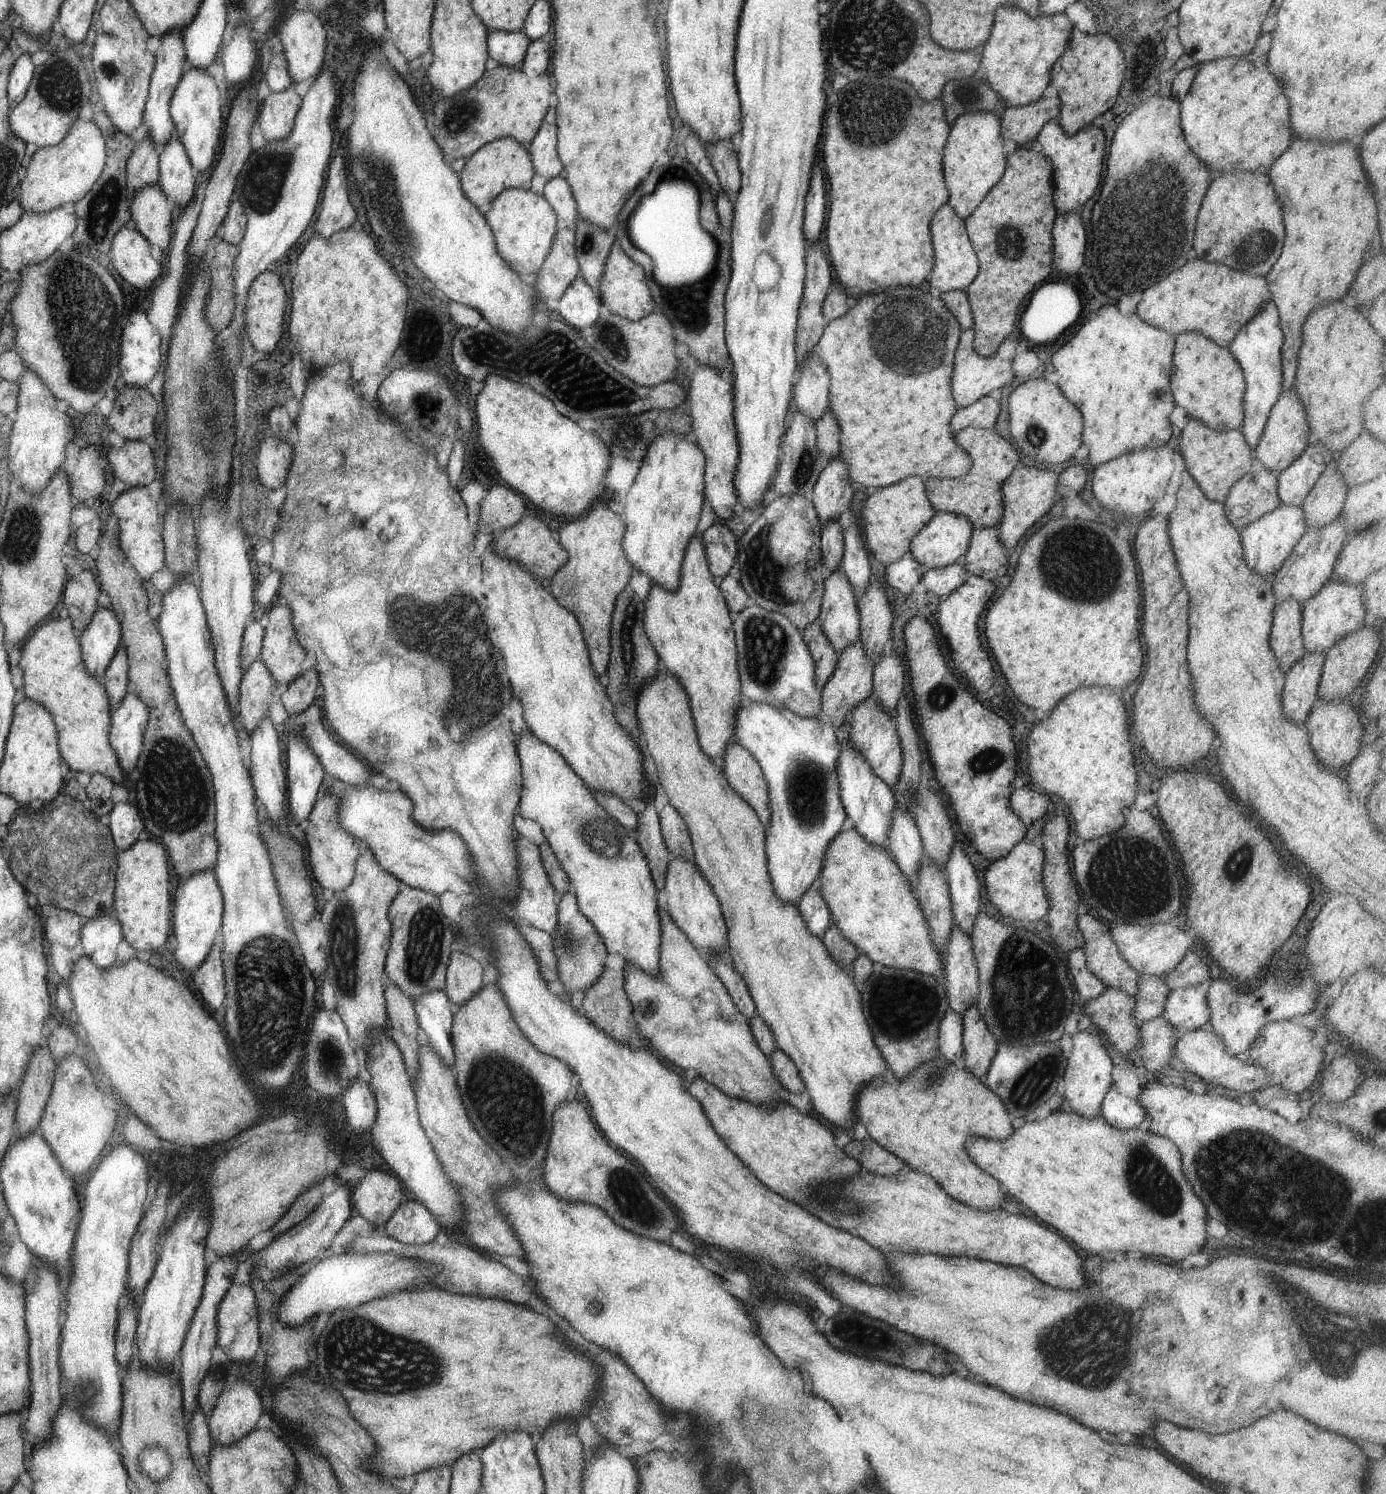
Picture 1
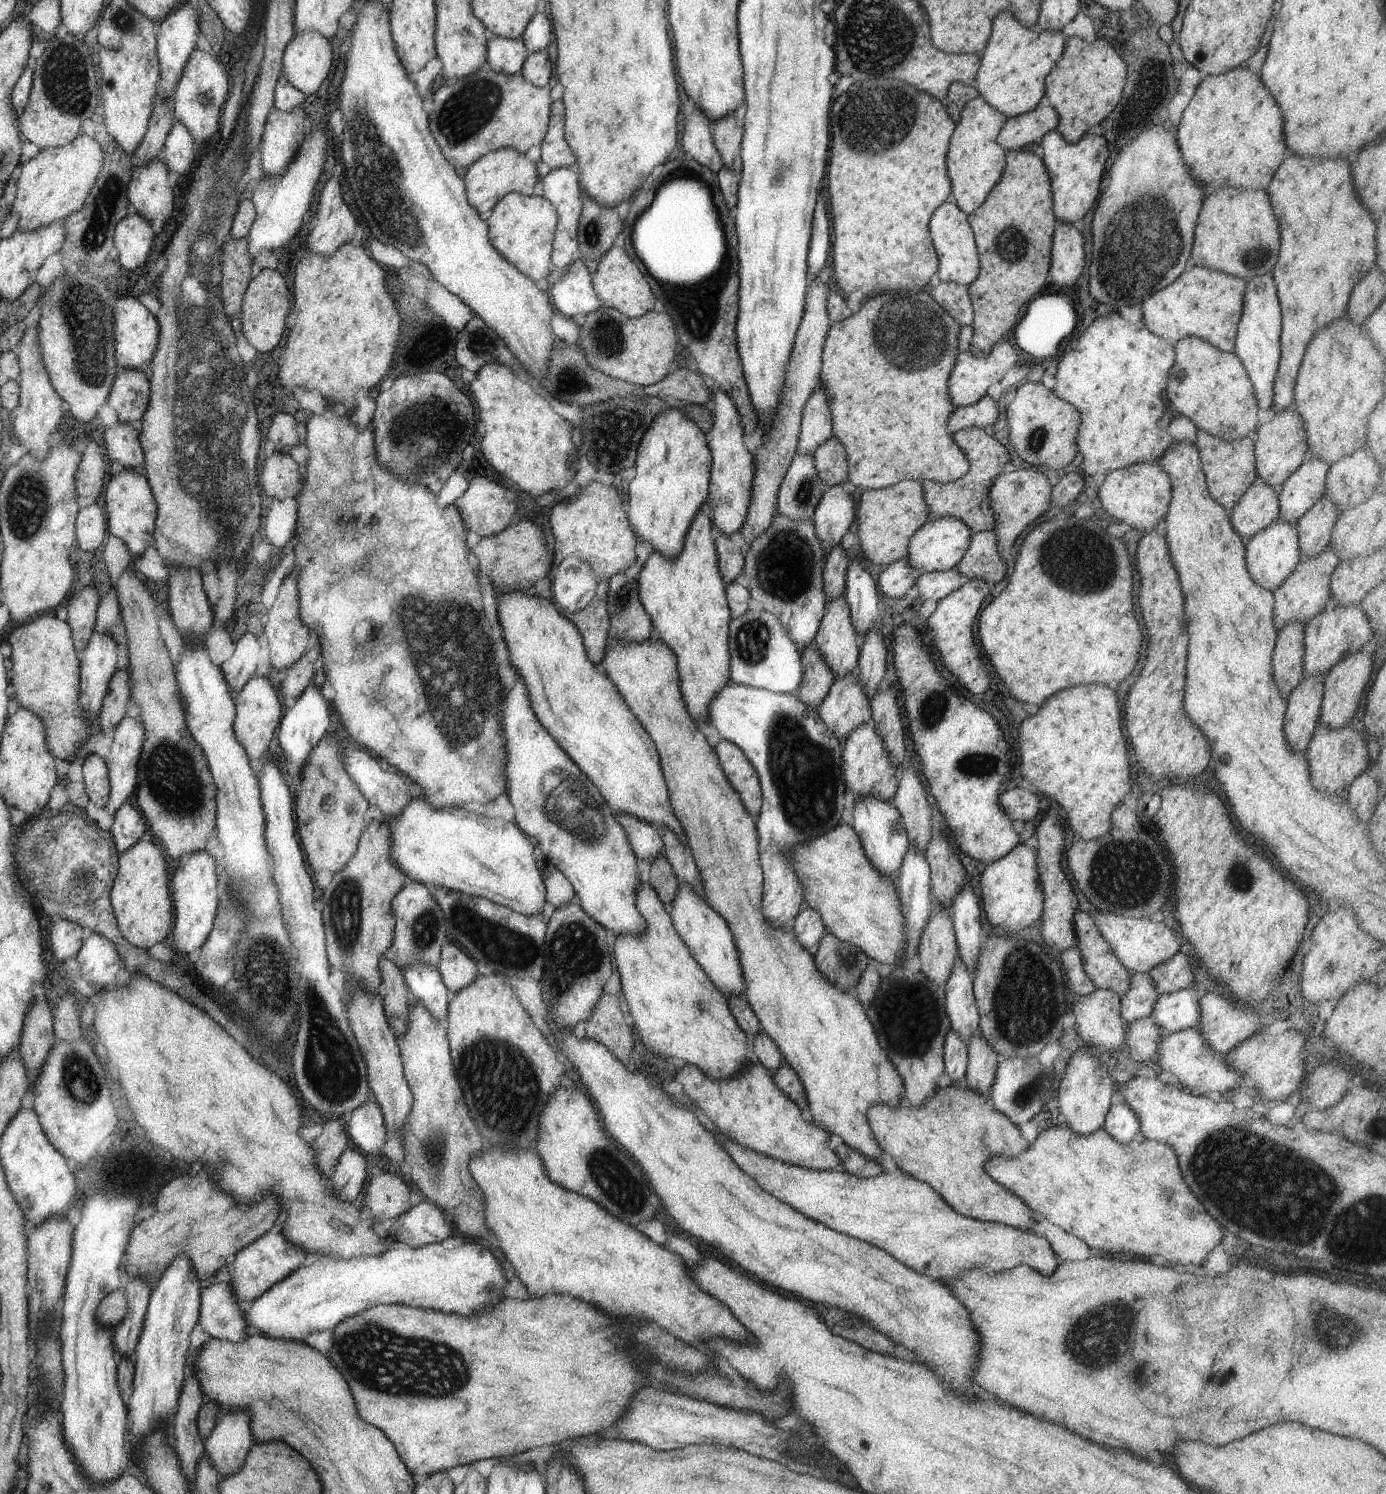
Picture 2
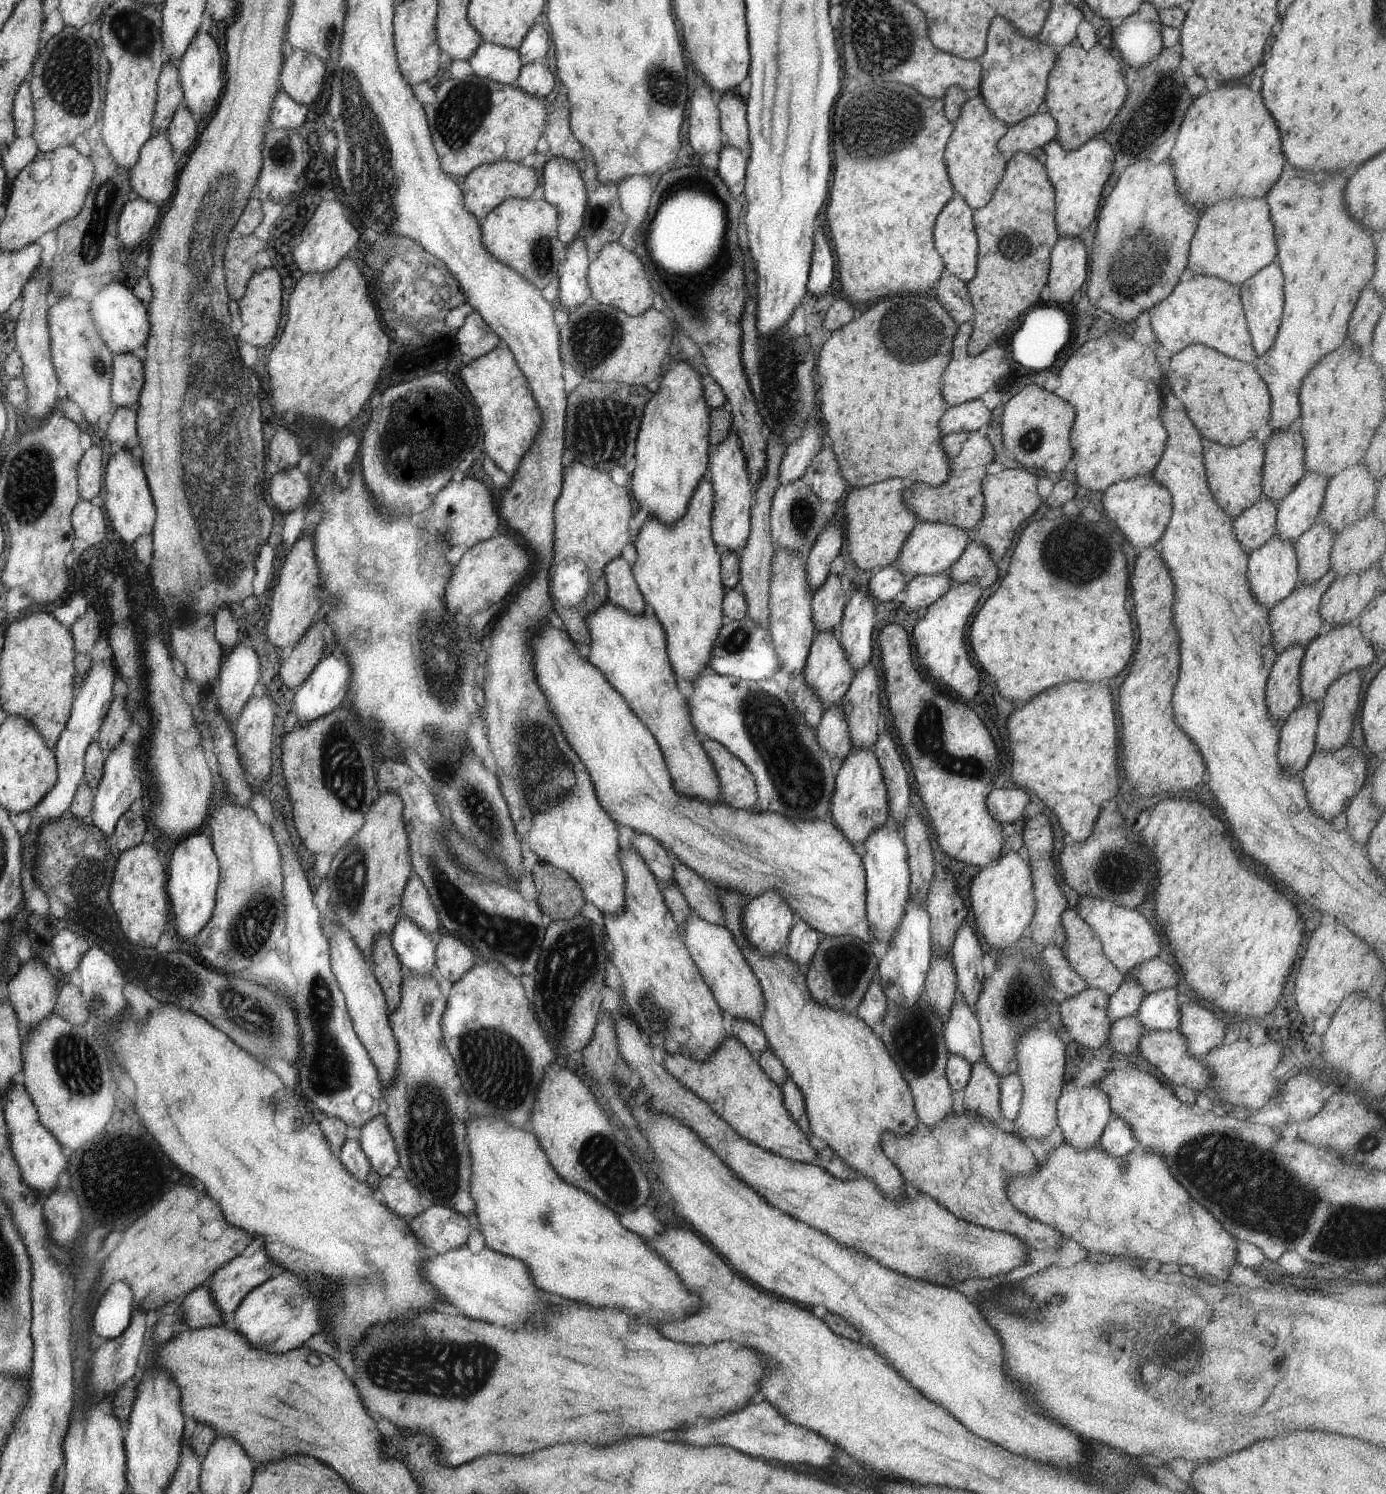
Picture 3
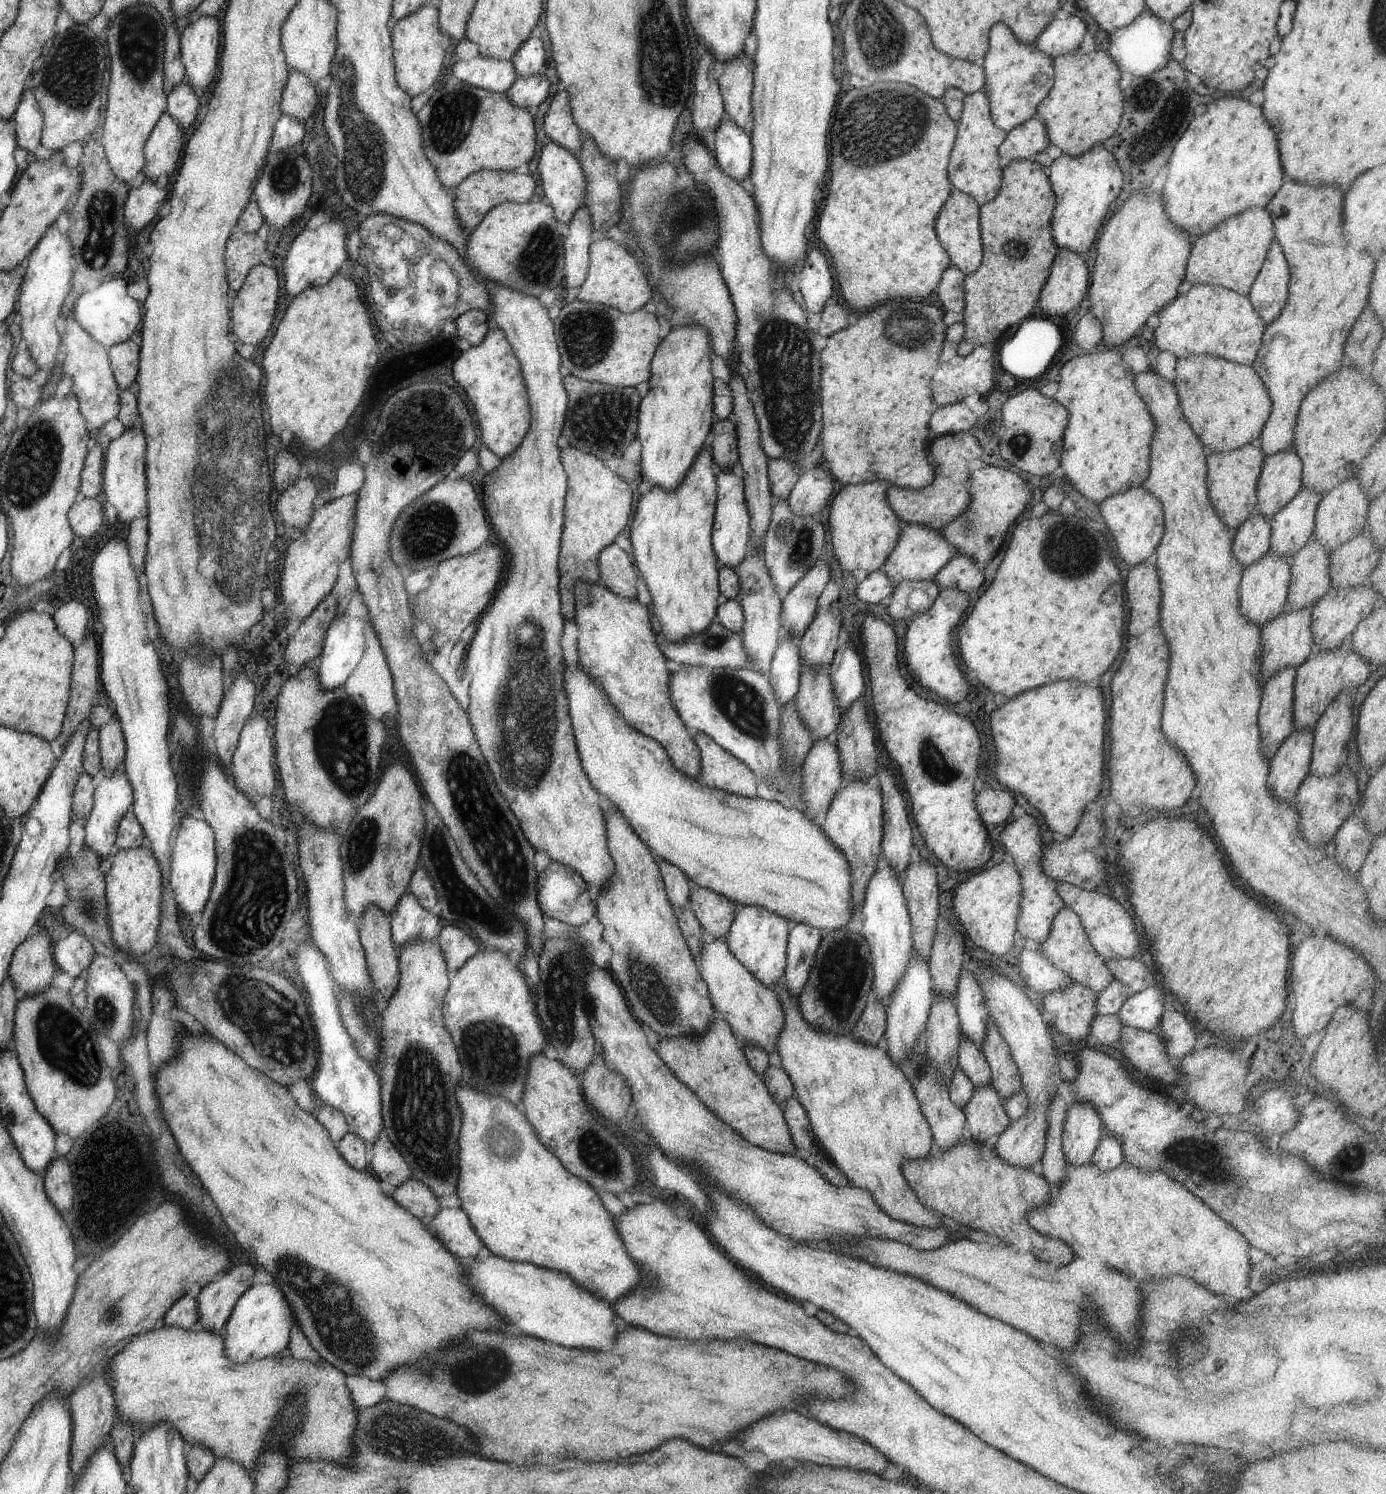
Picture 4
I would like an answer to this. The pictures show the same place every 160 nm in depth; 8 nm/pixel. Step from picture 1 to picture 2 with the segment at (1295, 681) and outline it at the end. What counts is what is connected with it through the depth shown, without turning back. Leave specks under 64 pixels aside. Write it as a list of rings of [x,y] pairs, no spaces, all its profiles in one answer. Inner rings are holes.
[[[1305,676],[1287,699],[1284,734],[1294,752],[1304,752],[1319,724],[1323,698],[1323,677]]]

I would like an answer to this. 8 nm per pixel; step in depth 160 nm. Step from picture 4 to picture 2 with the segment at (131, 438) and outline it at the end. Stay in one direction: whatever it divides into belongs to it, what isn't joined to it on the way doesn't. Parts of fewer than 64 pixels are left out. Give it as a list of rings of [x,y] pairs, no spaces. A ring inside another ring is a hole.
[[[124,469],[120,474],[116,474],[114,480],[110,480],[110,486],[106,488],[104,508],[108,532],[124,541],[134,558],[138,558],[146,548],[154,545],[157,502],[143,472]]]

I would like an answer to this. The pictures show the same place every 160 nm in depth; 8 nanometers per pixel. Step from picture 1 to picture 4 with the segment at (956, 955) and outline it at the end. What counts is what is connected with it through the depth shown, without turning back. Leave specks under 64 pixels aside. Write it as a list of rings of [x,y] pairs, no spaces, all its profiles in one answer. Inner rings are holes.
[[[963,1038],[958,1049],[959,1068],[965,1072],[977,1089],[992,1082],[991,1068],[986,1062],[983,1049]]]

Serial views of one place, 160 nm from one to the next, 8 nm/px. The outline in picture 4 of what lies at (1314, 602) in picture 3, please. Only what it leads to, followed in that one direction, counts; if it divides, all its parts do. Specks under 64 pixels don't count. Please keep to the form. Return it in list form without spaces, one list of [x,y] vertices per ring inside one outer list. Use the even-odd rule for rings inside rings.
[[[1312,607],[1297,611],[1284,611],[1282,615],[1267,622],[1261,628],[1261,666],[1260,684],[1263,686],[1271,676],[1288,667],[1298,668],[1315,653],[1313,632],[1311,631]]]

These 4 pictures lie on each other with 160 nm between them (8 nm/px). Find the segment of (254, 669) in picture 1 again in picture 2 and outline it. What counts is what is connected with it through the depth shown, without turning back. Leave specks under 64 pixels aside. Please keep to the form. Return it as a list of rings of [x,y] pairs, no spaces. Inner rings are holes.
[[[254,674],[238,692],[237,701],[237,721],[234,724],[238,741],[244,746],[250,760],[258,761],[262,758],[270,746],[270,740],[274,738],[274,730],[278,728],[280,716],[282,716],[282,706],[280,700],[272,688],[272,684],[266,678],[260,678]]]

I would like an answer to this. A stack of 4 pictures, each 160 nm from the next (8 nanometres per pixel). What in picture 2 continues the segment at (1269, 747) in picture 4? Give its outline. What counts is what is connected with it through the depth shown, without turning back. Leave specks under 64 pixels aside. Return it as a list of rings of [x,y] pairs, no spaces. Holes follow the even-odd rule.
[[[1298,620],[1288,622],[1278,631],[1278,638],[1274,646],[1272,664],[1274,664],[1274,682],[1280,694],[1288,699],[1290,692],[1302,682],[1304,678],[1303,644],[1305,626]]]

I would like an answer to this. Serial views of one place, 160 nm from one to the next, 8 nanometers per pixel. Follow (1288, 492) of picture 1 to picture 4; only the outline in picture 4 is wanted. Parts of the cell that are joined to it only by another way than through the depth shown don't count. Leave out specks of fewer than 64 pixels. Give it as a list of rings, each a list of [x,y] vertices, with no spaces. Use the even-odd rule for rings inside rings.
[[[1309,489],[1300,490],[1271,520],[1269,552],[1291,559],[1311,539],[1315,512],[1322,498]]]

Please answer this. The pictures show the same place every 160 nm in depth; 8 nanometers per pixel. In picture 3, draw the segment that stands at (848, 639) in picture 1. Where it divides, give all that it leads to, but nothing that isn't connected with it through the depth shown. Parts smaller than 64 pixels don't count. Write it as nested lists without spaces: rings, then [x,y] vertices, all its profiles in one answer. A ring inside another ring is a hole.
[[[818,630],[814,636],[802,676],[810,688],[816,692],[816,696],[822,700],[824,709],[842,703],[844,694],[850,688],[850,684],[855,676],[855,671],[850,666],[850,660],[846,656],[846,650],[842,648],[840,640],[837,638],[838,632],[822,632]]]

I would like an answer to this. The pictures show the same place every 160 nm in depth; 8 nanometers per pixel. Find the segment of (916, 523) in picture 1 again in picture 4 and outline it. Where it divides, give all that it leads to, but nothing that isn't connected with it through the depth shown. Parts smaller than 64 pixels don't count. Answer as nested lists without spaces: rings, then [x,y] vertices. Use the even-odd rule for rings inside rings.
[[[884,481],[844,485],[840,492],[834,496],[834,500],[830,504],[828,536],[834,549],[834,556],[845,573],[853,572],[856,575],[863,575],[874,572],[886,562],[894,550],[901,530],[906,524],[896,516],[888,504],[886,493],[890,485],[889,482]]]

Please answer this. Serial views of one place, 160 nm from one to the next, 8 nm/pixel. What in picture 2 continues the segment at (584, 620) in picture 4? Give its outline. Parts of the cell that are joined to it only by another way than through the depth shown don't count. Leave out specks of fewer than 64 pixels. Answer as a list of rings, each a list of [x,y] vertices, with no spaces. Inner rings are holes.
[[[624,572],[614,574],[609,581],[607,610],[610,622],[610,640],[601,666],[607,671],[607,678],[623,697],[630,712],[655,744],[659,754],[669,800],[677,820],[680,822],[688,846],[695,857],[703,880],[706,902],[726,920],[732,932],[738,952],[742,976],[743,996],[750,1004],[763,1032],[778,1046],[783,1061],[790,1064],[802,1082],[812,1121],[831,1134],[837,1134],[850,1148],[862,1152],[866,1158],[879,1162],[882,1158],[872,1130],[868,1124],[868,1110],[872,1104],[900,1103],[902,1078],[878,1044],[878,1036],[866,1016],[863,1005],[853,993],[836,990],[834,984],[826,982],[816,962],[810,956],[792,929],[772,926],[762,916],[764,876],[760,865],[759,839],[756,822],[742,804],[738,792],[729,784],[722,771],[716,752],[710,747],[702,732],[688,713],[682,692],[680,676],[674,652],[655,637],[650,616],[642,607],[638,595],[638,584]]]

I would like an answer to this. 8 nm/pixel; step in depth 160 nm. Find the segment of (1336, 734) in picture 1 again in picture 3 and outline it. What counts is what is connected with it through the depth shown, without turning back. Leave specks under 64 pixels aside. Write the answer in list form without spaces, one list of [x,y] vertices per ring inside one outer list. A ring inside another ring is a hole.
[[[1350,743],[1332,752],[1315,750],[1301,775],[1308,802],[1314,814],[1318,814],[1322,820],[1332,822],[1338,814],[1345,811],[1348,804],[1352,802],[1352,798],[1364,789],[1368,778],[1365,759],[1366,756]]]

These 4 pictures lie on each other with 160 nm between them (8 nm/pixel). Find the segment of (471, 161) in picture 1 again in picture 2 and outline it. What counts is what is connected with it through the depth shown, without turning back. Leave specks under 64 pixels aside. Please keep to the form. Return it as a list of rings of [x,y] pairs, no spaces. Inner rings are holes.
[[[509,147],[494,150],[489,155],[482,156],[477,163],[468,168],[465,177],[469,204],[486,218],[489,218],[497,204],[511,193],[532,196],[536,182],[538,182],[536,164],[526,160],[526,156],[522,156],[522,152]]]

